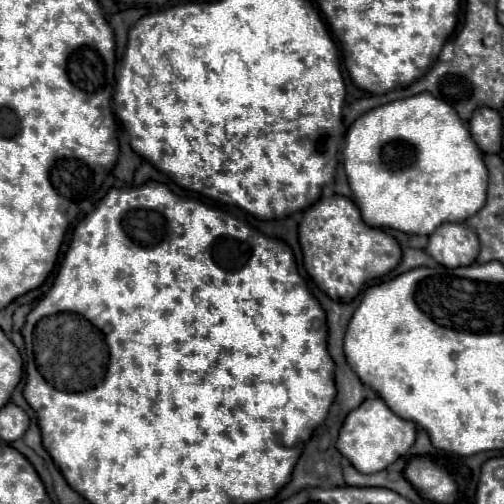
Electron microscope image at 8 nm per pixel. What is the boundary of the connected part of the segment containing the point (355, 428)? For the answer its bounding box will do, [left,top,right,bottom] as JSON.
[337,397,415,473]

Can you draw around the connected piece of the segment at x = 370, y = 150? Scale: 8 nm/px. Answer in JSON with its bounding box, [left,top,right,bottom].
[343,91,487,235]

